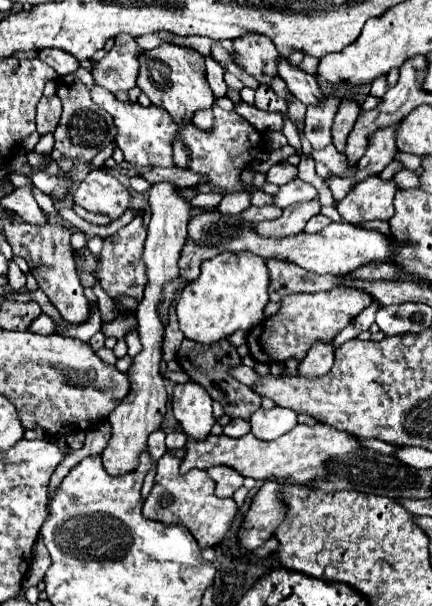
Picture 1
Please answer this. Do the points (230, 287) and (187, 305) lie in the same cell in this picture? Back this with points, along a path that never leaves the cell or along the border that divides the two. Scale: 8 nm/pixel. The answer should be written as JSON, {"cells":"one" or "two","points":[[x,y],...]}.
{"cells":"one","points":[[208,299]]}

